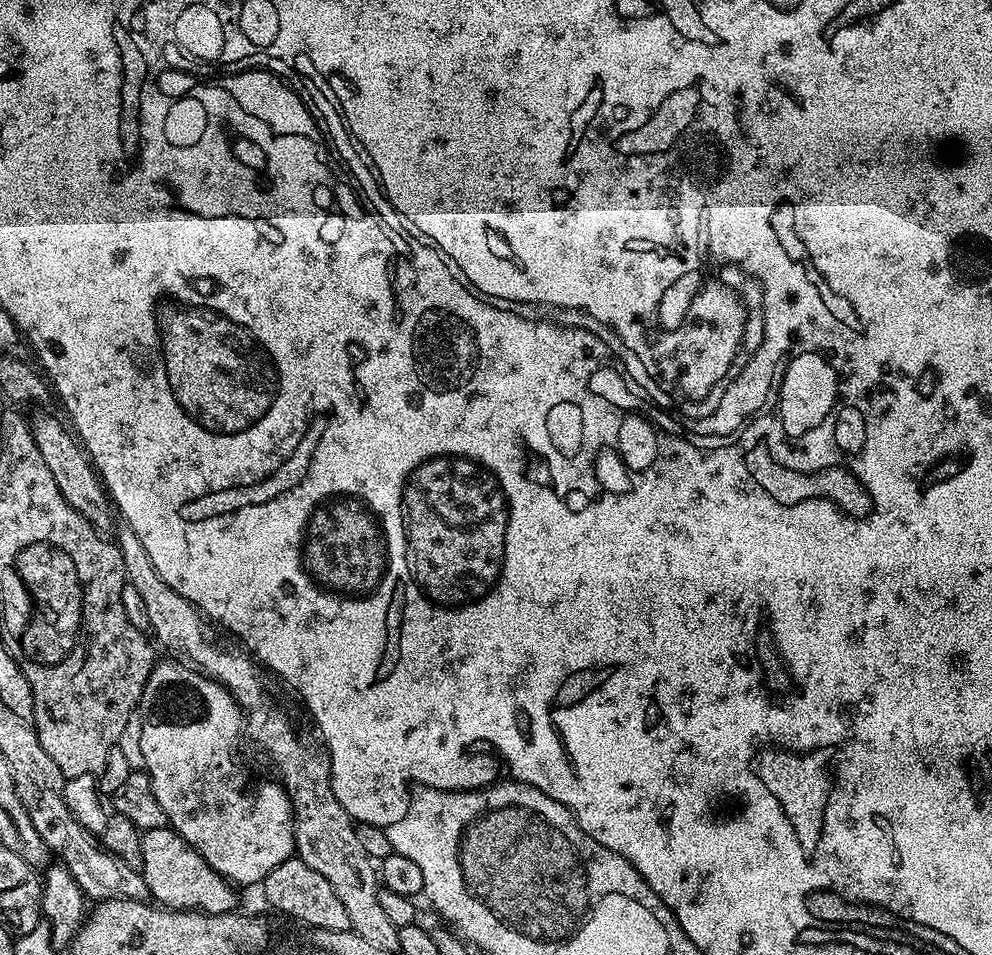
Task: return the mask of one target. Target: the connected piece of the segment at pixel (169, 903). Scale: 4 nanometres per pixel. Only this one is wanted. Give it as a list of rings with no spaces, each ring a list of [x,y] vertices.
[[[172,827],[150,830],[143,833],[143,837],[142,875],[151,899],[157,905],[173,910],[195,910],[197,912],[209,912],[210,914],[230,912],[237,907],[237,889],[233,887],[226,877],[218,874],[214,870],[214,866],[210,866],[210,862],[206,862],[206,858],[202,858],[202,854],[198,854],[198,850],[194,850],[194,846],[187,844]]]

